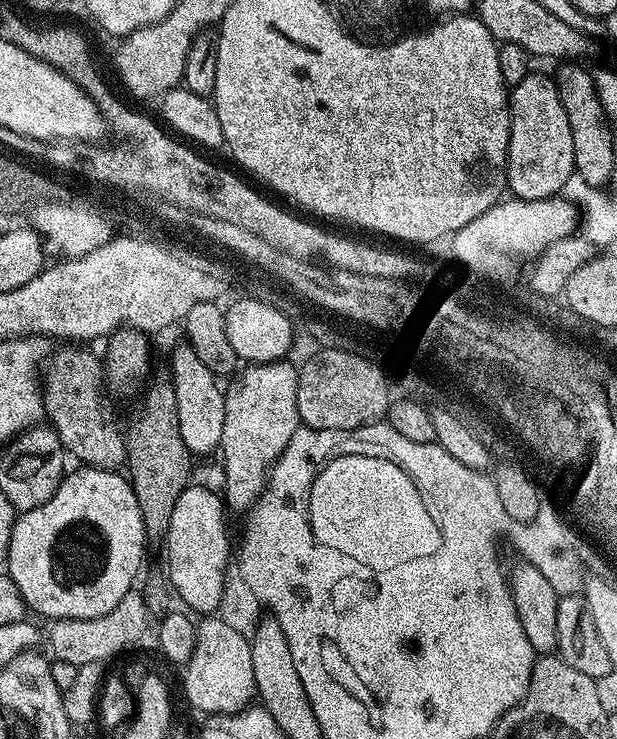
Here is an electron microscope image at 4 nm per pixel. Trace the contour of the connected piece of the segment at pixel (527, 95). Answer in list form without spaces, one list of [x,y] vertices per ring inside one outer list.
[[[536,70],[529,71],[528,76],[522,78],[517,84],[510,88],[510,107],[512,109],[512,125],[510,126],[510,146],[508,147],[508,186],[507,191],[517,200],[545,200],[551,196],[559,196],[564,192],[567,180],[575,173],[576,163],[574,162],[574,137],[570,135],[570,122],[566,119],[566,106],[562,106],[560,91],[555,79],[551,75],[543,76]]]

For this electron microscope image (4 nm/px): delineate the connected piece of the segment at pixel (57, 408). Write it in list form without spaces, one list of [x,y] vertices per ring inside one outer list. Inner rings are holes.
[[[60,346],[47,357],[42,368],[42,391],[47,419],[58,434],[65,453],[89,468],[125,467],[128,455],[124,445],[122,424],[116,421],[108,405],[104,382],[104,365],[99,355],[87,352],[84,346]]]

